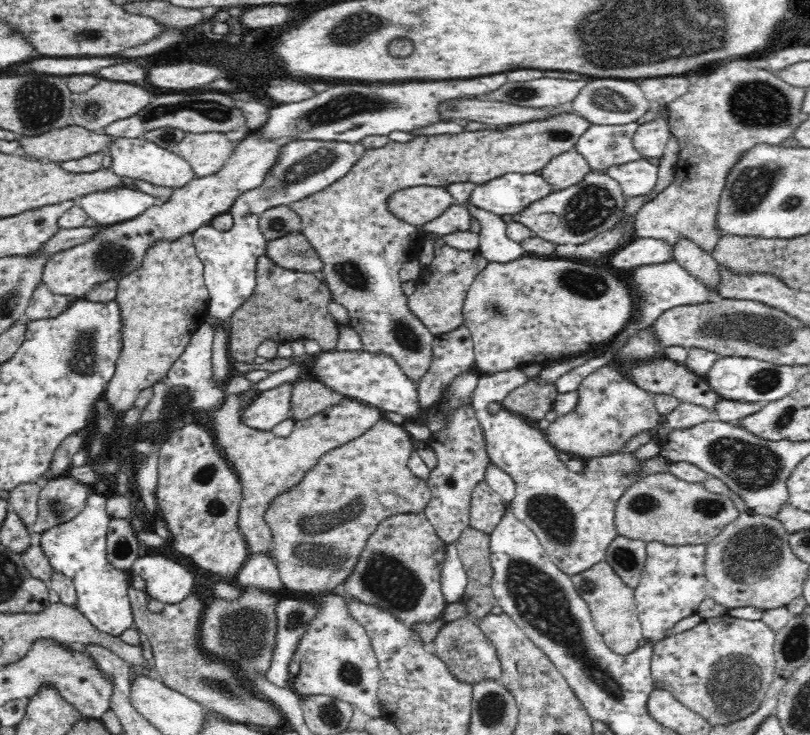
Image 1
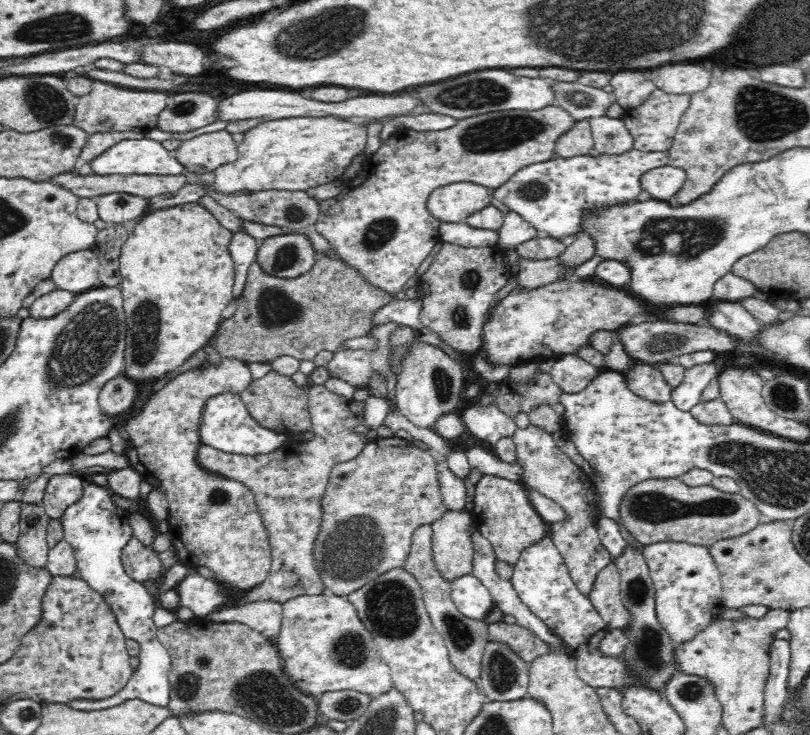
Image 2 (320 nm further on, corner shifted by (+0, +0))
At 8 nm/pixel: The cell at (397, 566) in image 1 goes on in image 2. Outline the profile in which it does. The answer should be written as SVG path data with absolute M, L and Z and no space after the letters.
M430 525L419 526L414 531L410 554L403 566L422 587L423 599L434 629L444 638L445 646L449 651L449 660L452 667L462 677L470 679L478 686L482 678L482 656L485 645L488 643L489 626L484 620L474 620L464 616L455 605L451 597L451 584L442 579L442 575L436 571L434 559L432 559L432 527Z

